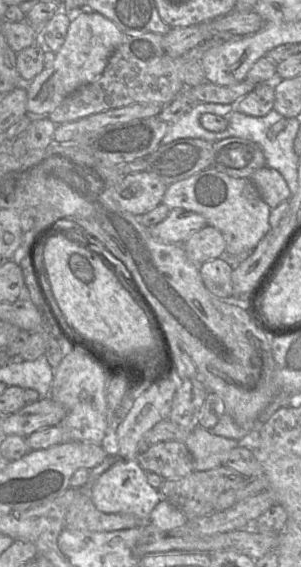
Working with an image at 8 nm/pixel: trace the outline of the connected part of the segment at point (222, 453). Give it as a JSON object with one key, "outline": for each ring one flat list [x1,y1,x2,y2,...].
{"outline":[[197,426,184,441,190,451,195,471,207,471,222,466,230,451,240,442,213,434,210,430]]}

